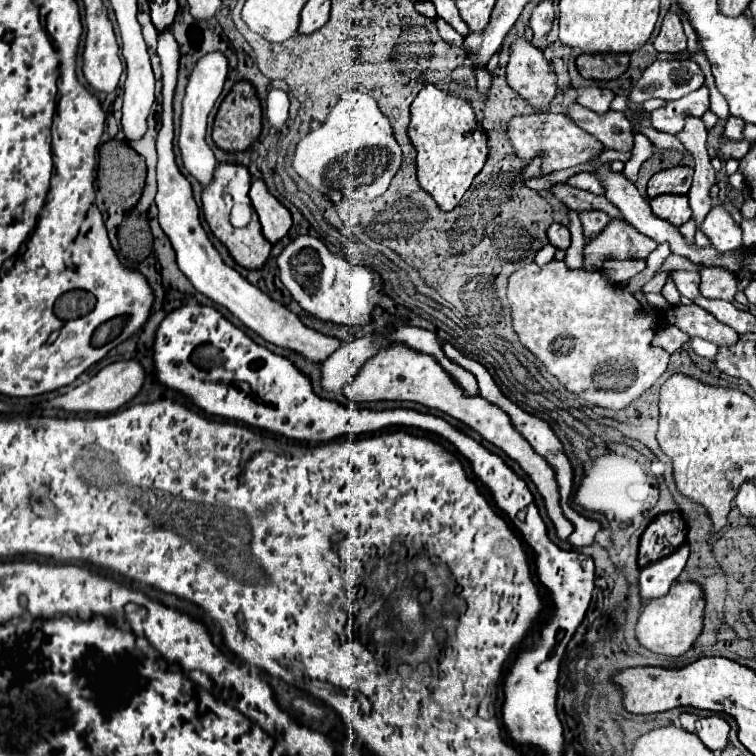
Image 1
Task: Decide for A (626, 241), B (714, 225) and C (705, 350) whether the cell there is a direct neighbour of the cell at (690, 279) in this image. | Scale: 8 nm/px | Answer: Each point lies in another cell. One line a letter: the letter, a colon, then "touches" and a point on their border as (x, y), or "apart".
A: apart
B: apart
C: apart

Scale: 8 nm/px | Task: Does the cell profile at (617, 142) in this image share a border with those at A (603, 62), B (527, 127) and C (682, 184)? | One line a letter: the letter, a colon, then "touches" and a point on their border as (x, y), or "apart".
A: apart
B: touches (582, 127)
C: apart

